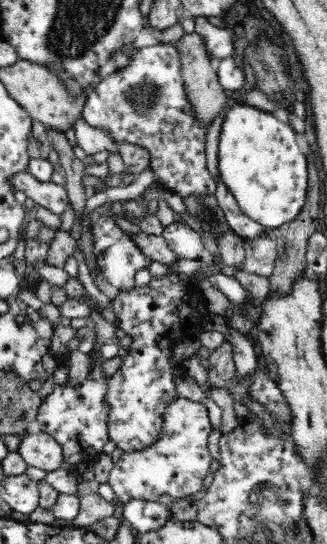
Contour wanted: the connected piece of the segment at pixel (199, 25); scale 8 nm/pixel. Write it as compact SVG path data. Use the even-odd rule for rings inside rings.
M203 16L196 17L194 33L201 37L205 52L209 54L211 65L214 67L217 67L223 57L231 57L231 53L233 53L231 49L237 43L233 39L231 31L212 25Z

